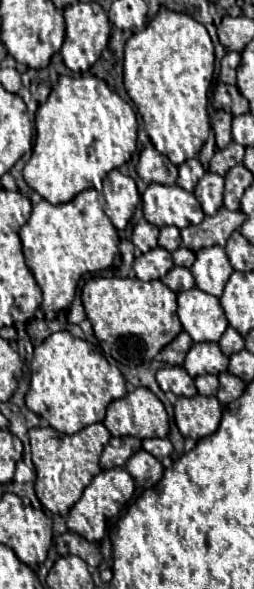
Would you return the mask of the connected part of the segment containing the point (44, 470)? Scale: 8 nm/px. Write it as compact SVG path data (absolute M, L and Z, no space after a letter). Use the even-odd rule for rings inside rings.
M102 423L88 425L74 435L58 435L52 427L36 427L28 431L28 437L32 445L32 463L36 469L34 491L39 501L39 504L31 505L36 509L40 505L43 510L66 517L72 505L80 499L82 491L102 471L98 459L104 445L110 441L110 431Z

